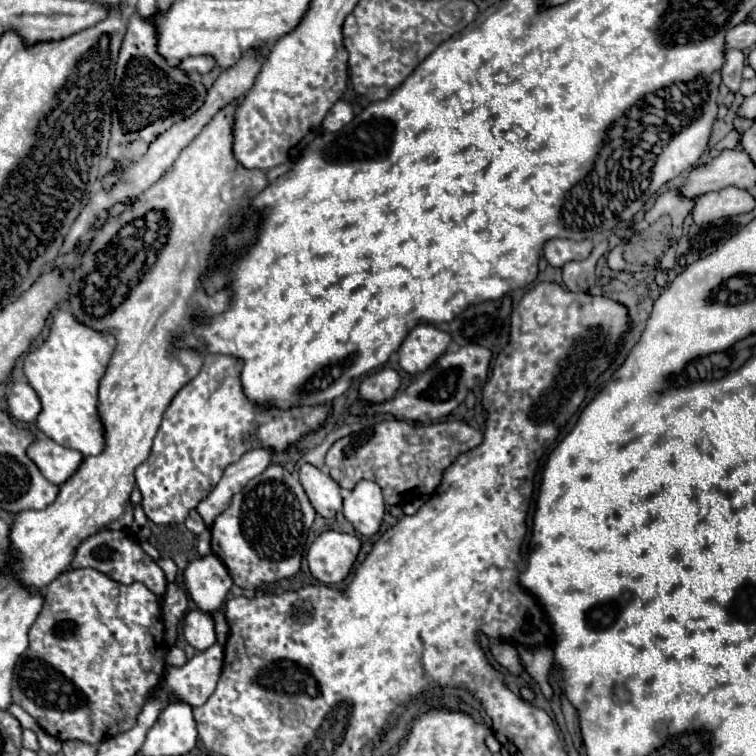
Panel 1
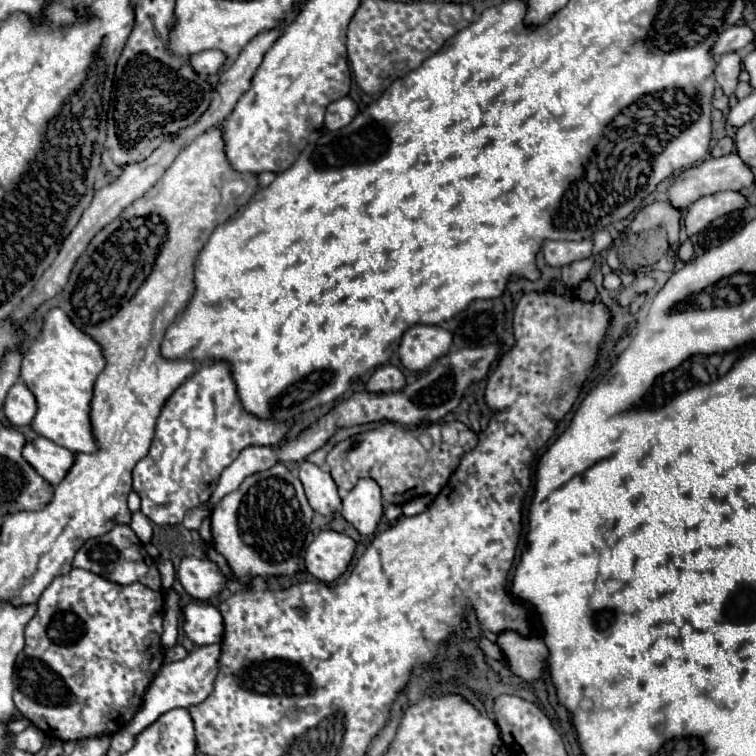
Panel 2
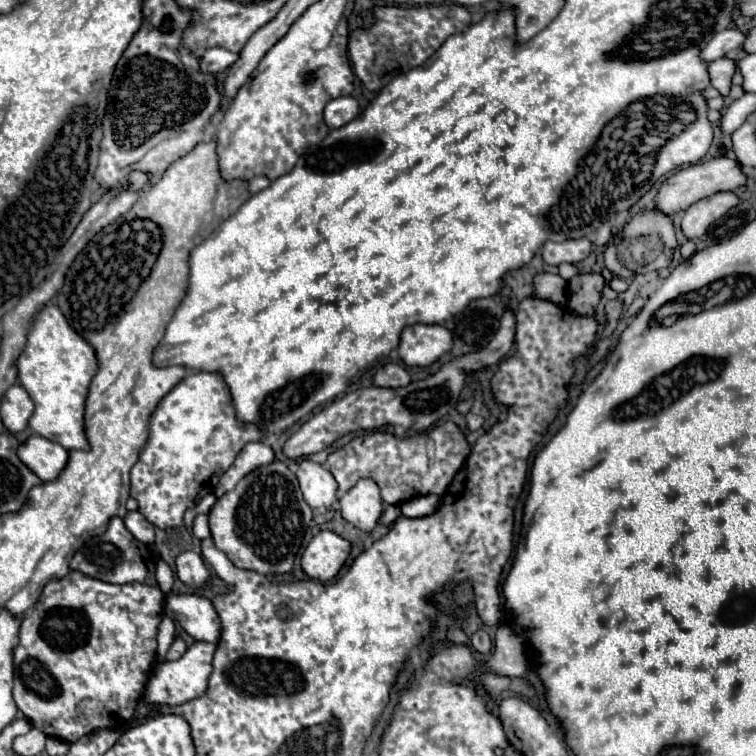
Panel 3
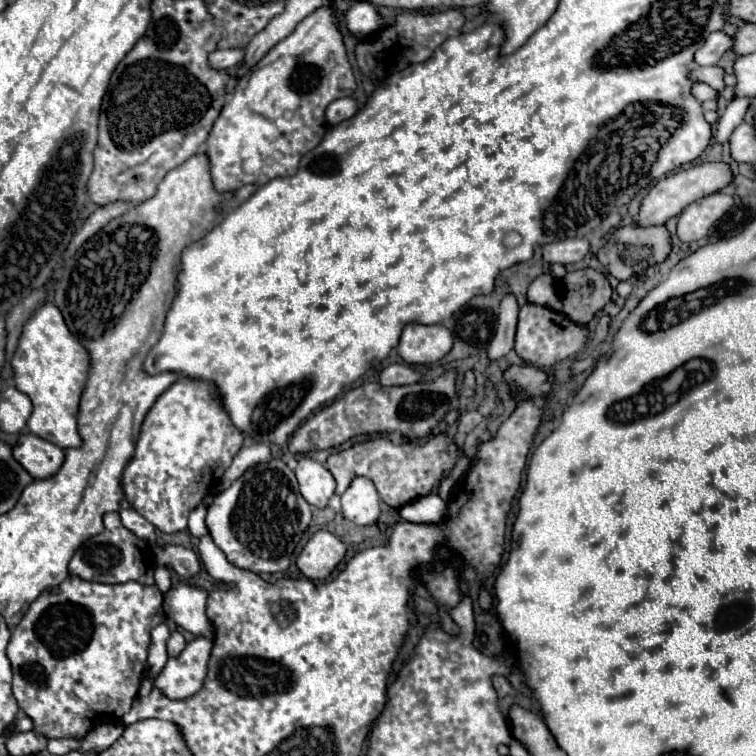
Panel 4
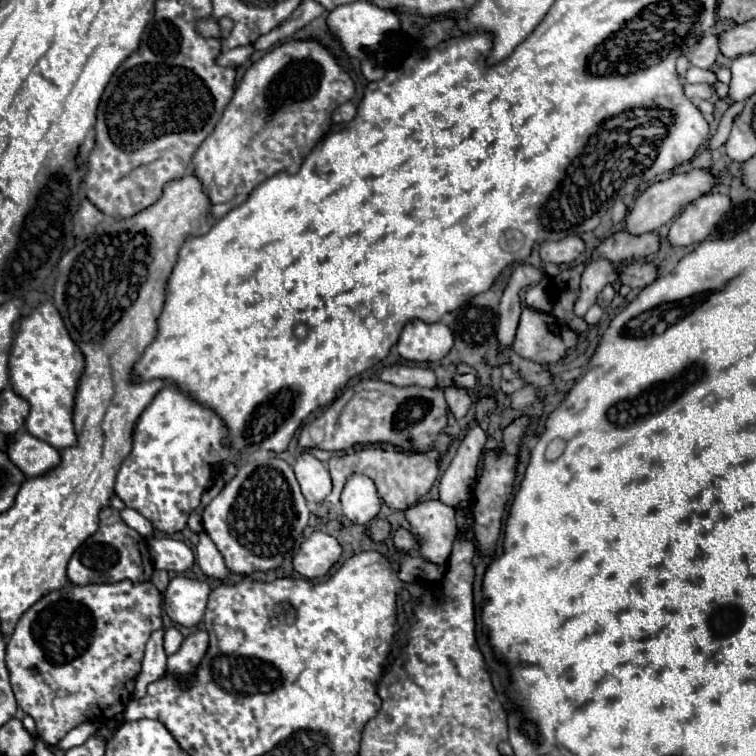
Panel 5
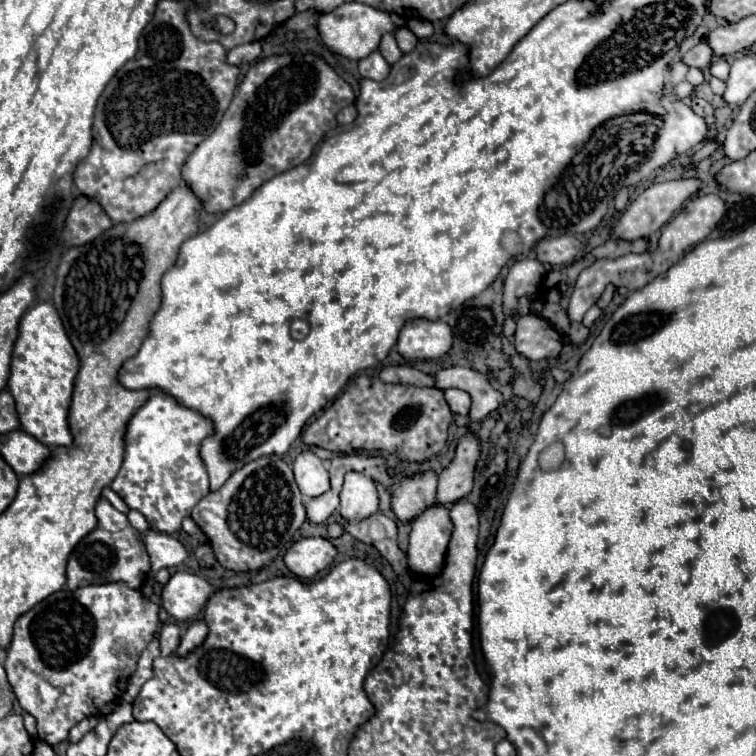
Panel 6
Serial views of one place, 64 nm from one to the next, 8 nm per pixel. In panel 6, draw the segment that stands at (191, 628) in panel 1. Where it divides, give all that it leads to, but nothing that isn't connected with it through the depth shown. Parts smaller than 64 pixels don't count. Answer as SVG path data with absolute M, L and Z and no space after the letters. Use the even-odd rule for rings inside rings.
M176 572L162 588L160 602L162 608L178 622L188 622L200 618L200 612L204 610L210 594L212 586L204 578Z

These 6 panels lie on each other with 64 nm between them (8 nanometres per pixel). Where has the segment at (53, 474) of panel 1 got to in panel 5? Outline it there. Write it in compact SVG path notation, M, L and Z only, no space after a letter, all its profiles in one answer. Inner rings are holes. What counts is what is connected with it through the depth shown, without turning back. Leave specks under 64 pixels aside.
M16 432L14 440L8 446L10 460L28 476L44 476L48 468L56 468L60 464L60 452L44 440L28 432Z

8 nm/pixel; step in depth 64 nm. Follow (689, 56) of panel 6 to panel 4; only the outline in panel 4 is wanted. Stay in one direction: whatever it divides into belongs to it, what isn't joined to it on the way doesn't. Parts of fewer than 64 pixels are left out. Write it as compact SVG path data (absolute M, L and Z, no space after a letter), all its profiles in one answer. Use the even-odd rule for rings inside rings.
M712 32L704 44L696 50L694 60L698 66L712 66L718 64L718 60L722 58L724 52L728 52L734 46L734 36L726 34L726 32Z

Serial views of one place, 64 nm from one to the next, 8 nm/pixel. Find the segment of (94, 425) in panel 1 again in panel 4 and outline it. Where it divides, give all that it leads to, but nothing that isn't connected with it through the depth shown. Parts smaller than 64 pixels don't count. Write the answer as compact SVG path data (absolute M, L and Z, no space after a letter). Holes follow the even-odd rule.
M52 302L40 306L26 322L18 350L12 358L12 368L16 388L28 394L34 404L34 410L28 418L30 432L52 444L58 444L62 450L80 448L76 412L88 380L90 356L76 336L72 336L64 324L64 318L60 316L60 310Z

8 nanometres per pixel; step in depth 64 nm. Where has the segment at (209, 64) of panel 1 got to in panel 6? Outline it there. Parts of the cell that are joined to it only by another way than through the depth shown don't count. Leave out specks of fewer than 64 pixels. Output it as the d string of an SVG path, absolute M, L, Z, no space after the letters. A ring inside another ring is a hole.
M250 42L250 44L242 44L242 46L228 50L226 60L234 66L240 66L240 64L246 64L246 62L254 62L260 56L260 52L262 52L260 42Z

